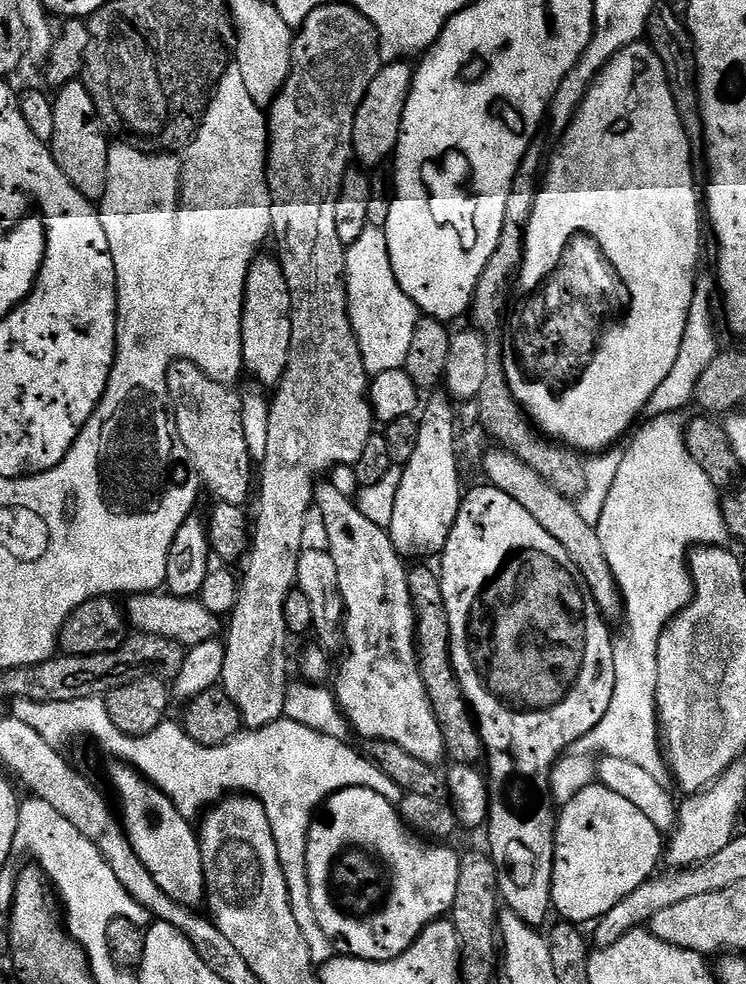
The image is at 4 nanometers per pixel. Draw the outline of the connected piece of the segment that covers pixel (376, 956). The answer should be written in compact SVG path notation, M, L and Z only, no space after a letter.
M347 788L341 792L335 792L334 795L329 796L322 805L322 811L319 813L318 818L313 819L312 827L308 829L308 845L306 846L306 866L308 867L308 881L310 882L310 906L314 906L314 918L318 918L318 926L322 926L322 930L326 934L326 938L330 938L333 949L337 953L345 956L355 956L358 960L393 960L398 958L405 952L405 950L414 943L417 938L422 934L422 930L427 924L431 924L433 920L439 920L447 917L452 911L452 903L454 902L454 894L458 894L458 870L460 869L460 857L459 851L455 852L454 849L448 848L452 846L445 846L440 842L425 842L417 833L413 832L411 828L405 824L403 818L401 818L397 805L385 798L382 794L374 794L374 790L369 788Z

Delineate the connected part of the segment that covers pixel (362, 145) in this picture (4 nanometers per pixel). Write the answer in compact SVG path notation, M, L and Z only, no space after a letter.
M388 62L370 82L370 90L366 90L366 98L362 98L362 106L358 106L358 114L354 118L354 138L352 139L352 155L357 165L368 170L376 170L384 159L395 153L400 141L402 118L406 110L408 95L412 89L414 75L413 65L408 62Z

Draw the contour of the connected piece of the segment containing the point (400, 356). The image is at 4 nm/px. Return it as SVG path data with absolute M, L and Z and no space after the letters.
M369 226L358 242L347 245L348 313L354 334L360 339L362 358L370 374L403 369L410 342L414 342L414 326L418 309L414 301L398 286L394 266L390 266L390 250L383 228Z

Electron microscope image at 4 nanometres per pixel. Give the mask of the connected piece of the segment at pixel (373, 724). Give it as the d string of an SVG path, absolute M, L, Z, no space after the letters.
M324 478L317 483L314 508L322 514L322 522L326 522L327 552L334 558L334 566L338 566L338 586L344 603L342 644L345 649L348 647L348 657L341 662L334 683L340 711L355 735L357 732L365 736L368 742L392 742L426 764L439 765L439 760L443 761L446 756L444 735L438 726L438 718L434 718L426 686L422 686L416 657L416 611L410 598L409 569L394 550L387 531L374 526L374 522L362 514L359 503L353 497L341 494L331 479Z

